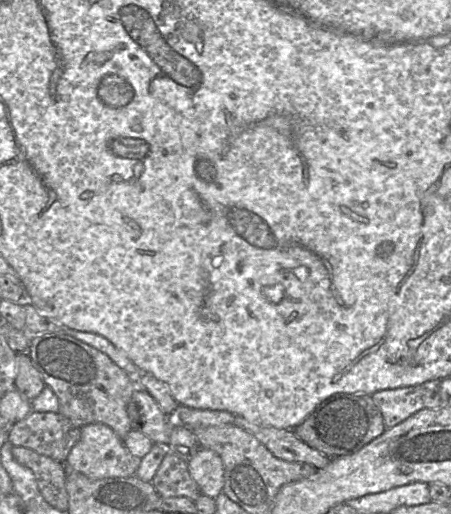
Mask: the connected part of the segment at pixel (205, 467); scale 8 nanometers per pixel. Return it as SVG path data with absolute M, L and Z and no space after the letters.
M201 447L187 466L201 494L215 498L222 492L225 484L224 465L215 451Z

